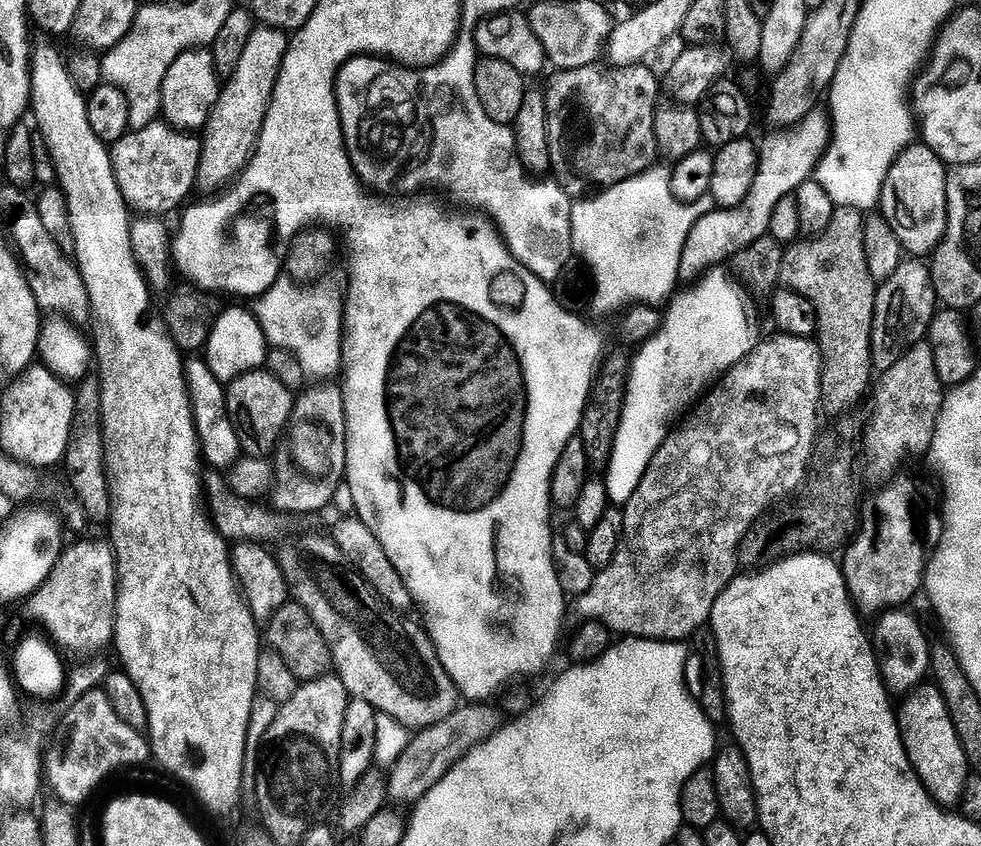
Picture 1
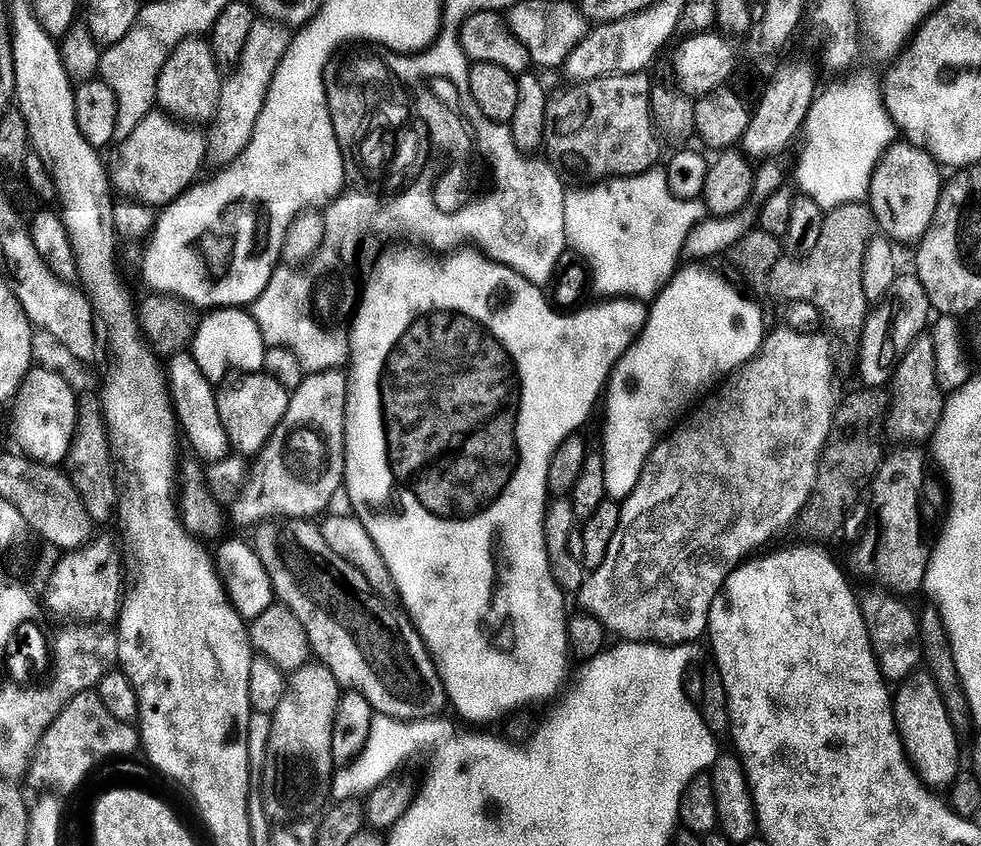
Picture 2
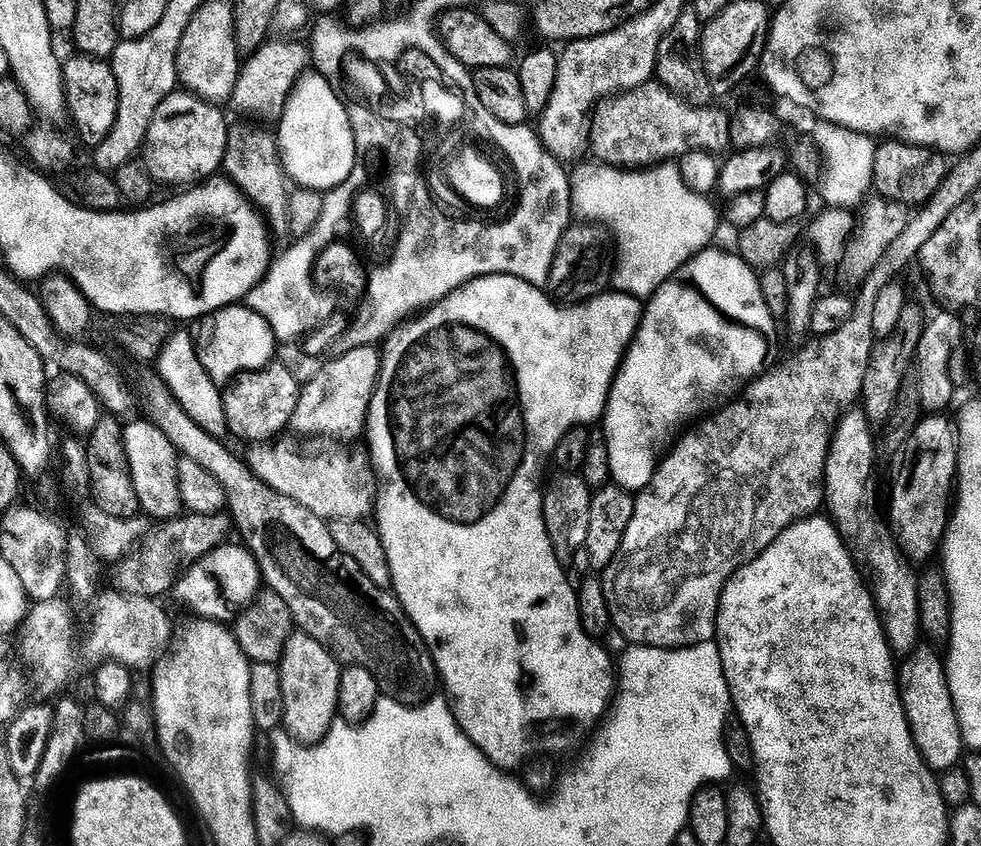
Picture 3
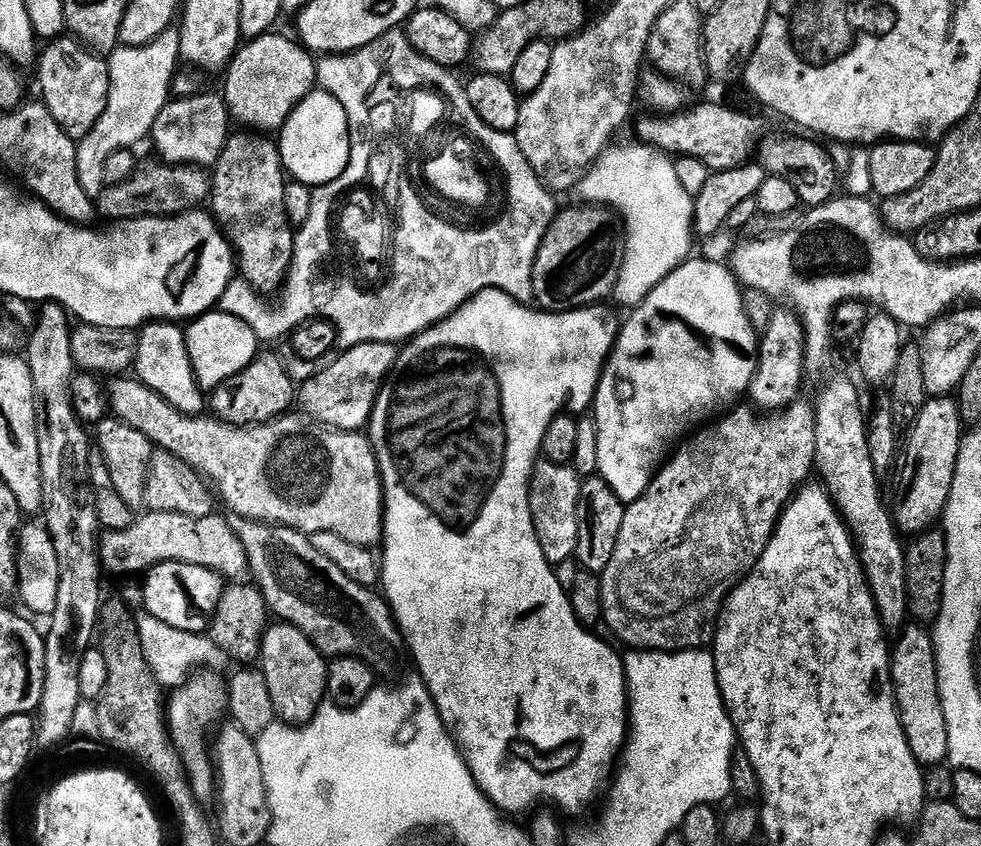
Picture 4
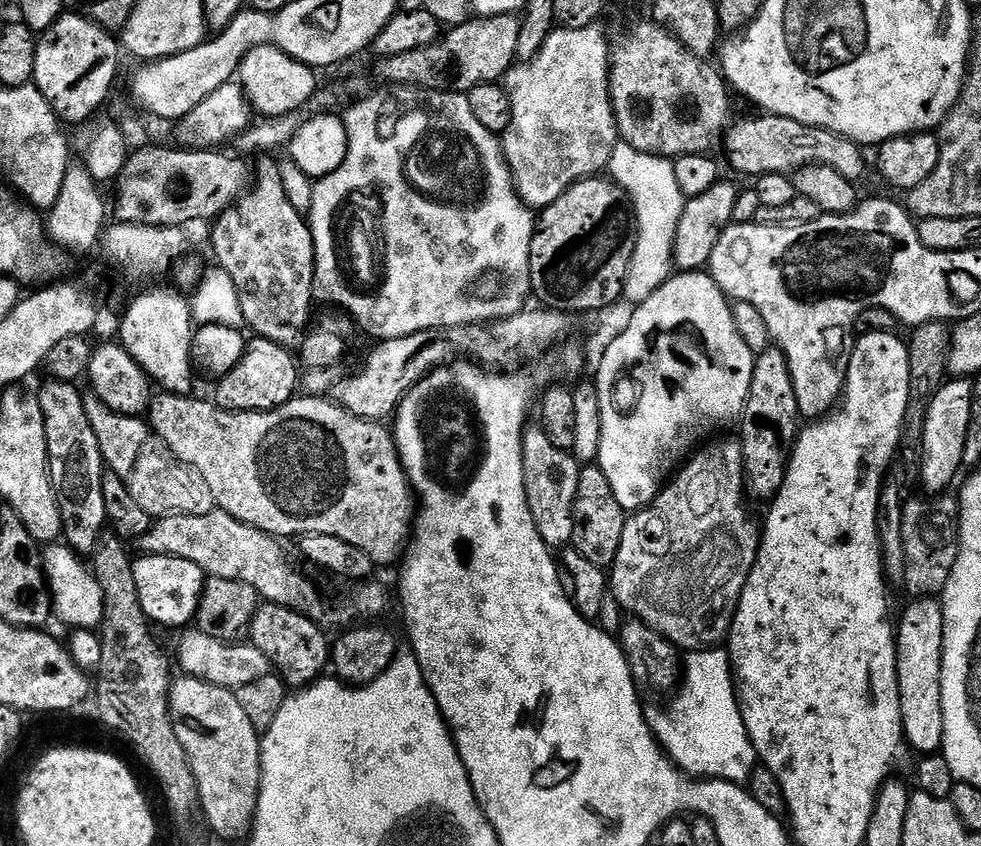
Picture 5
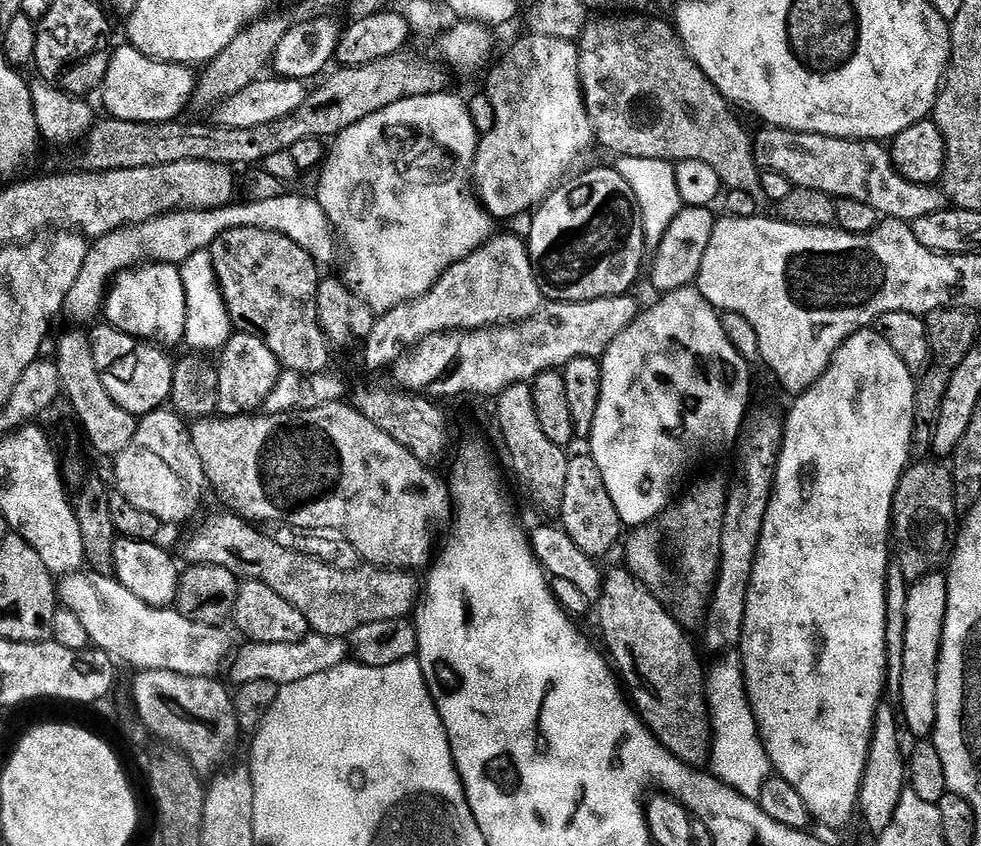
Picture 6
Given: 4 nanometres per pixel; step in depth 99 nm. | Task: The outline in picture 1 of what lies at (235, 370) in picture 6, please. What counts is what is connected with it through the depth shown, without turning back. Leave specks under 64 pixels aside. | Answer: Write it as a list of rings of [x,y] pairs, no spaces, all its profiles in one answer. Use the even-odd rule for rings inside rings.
[[[257,370],[242,374],[227,385],[228,413],[230,422],[238,434],[240,450],[244,456],[253,456],[259,460],[271,457],[285,438],[292,422],[294,392],[287,389],[267,370]]]

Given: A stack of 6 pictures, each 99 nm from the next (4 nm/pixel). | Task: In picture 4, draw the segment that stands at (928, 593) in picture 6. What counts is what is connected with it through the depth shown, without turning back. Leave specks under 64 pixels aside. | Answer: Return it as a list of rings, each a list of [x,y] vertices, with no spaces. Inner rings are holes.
[[[916,626],[920,628],[908,628],[905,627],[903,629],[904,637],[901,638],[900,641],[895,641],[894,644],[894,655],[892,657],[892,680],[896,684],[896,700],[900,704],[900,714],[904,718],[904,729],[906,730],[906,734],[908,735],[908,740],[912,744],[912,750],[916,754],[916,759],[920,761],[921,765],[929,766],[928,764],[940,764],[943,760],[947,761],[949,759],[950,753],[948,750],[948,729],[950,727],[948,723],[948,719],[946,718],[946,710],[944,709],[944,700],[940,696],[940,663],[938,662],[938,658],[936,657],[936,641],[934,639],[933,633],[931,631],[928,632],[927,627],[924,626]]]

